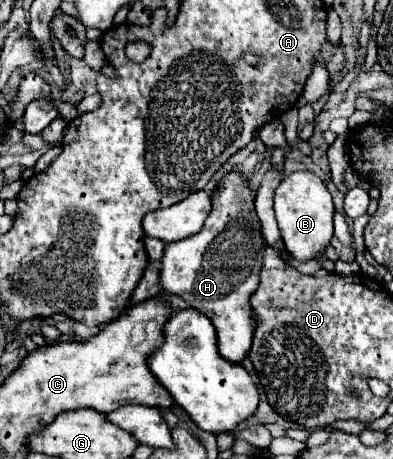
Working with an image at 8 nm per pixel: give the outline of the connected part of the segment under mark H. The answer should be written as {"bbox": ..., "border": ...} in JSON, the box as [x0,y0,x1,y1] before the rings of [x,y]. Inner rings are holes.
{"bbox":[161,169,267,363],"border":[[[231,169],[221,179],[221,185],[211,199],[213,199],[213,209],[211,209],[203,229],[181,241],[167,243],[165,255],[161,259],[161,263],[163,263],[161,287],[165,293],[177,295],[193,309],[205,313],[217,329],[219,353],[231,363],[241,363],[251,349],[251,337],[255,333],[255,315],[249,305],[249,297],[259,287],[259,271],[263,265],[263,251],[265,251],[267,243],[263,239],[261,225],[259,225],[259,219],[255,213],[255,191],[249,187],[249,181],[243,177],[241,171]]]}

